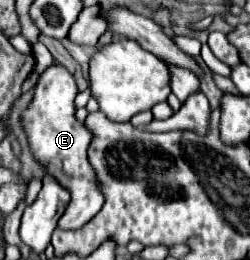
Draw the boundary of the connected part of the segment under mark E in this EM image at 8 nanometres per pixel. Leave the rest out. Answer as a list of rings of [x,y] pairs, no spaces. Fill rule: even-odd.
[[[49,66],[41,74],[35,88],[35,96],[23,114],[25,130],[35,158],[43,162],[47,166],[47,172],[53,172],[53,176],[71,192],[71,202],[59,220],[59,228],[65,230],[81,228],[105,204],[105,196],[99,188],[97,174],[93,172],[93,166],[89,166],[89,158],[87,158],[87,148],[93,136],[89,128],[85,128],[85,124],[75,118],[77,94],[79,90],[73,74],[69,74],[63,66]]]

